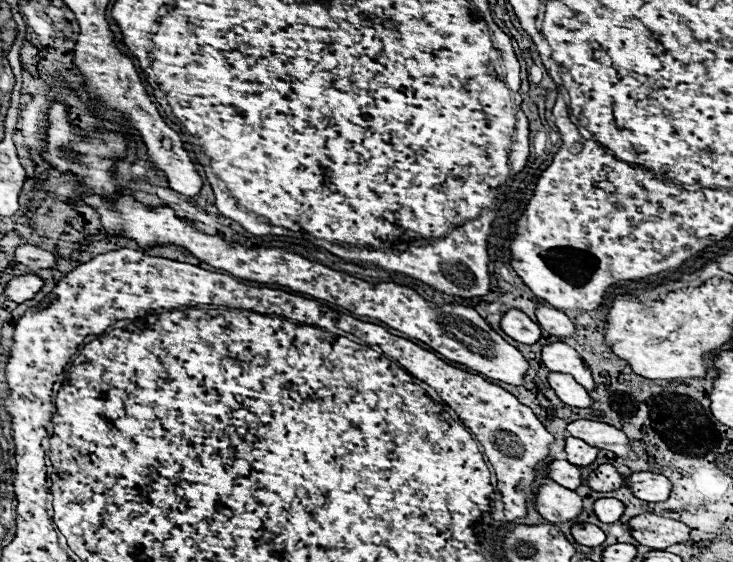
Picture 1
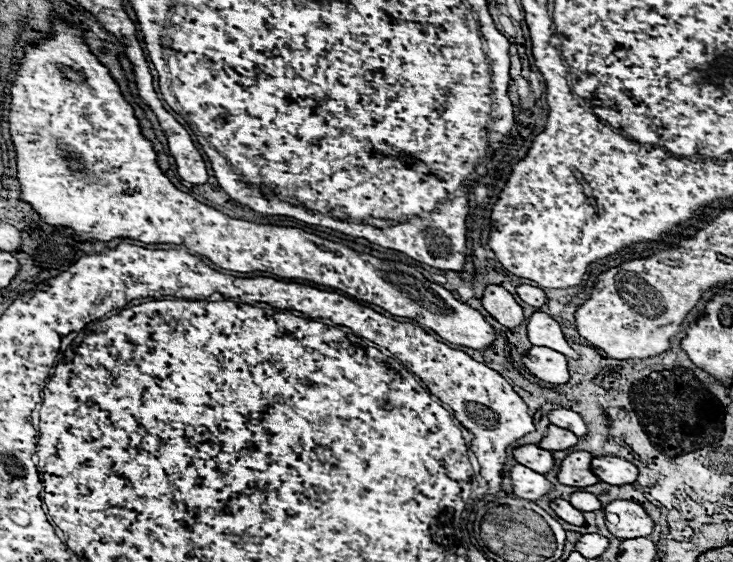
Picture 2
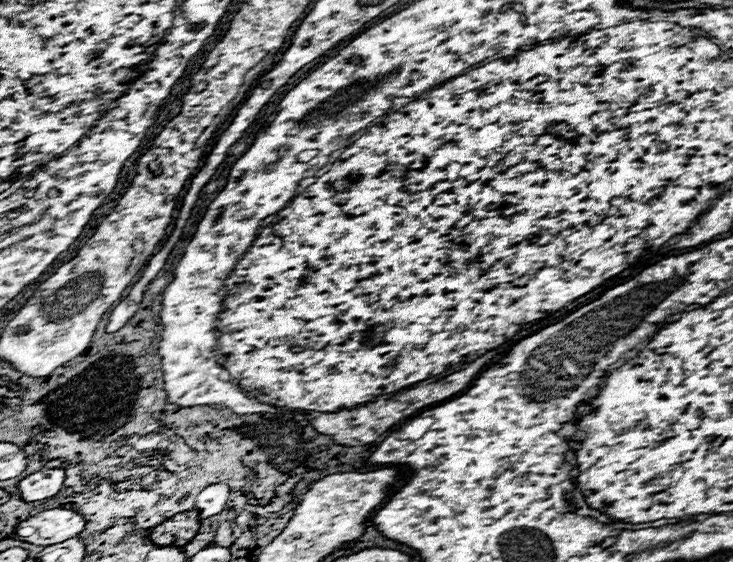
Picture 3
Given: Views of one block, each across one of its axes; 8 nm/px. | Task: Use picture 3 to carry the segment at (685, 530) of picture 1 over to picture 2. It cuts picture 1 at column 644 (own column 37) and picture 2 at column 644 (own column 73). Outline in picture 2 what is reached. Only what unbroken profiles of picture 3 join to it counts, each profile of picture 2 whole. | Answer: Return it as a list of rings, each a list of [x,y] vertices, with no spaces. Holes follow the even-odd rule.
[[[614,500],[606,508],[606,526],[616,538],[638,538],[650,536],[654,530],[652,518],[644,512],[640,504],[630,500]]]

